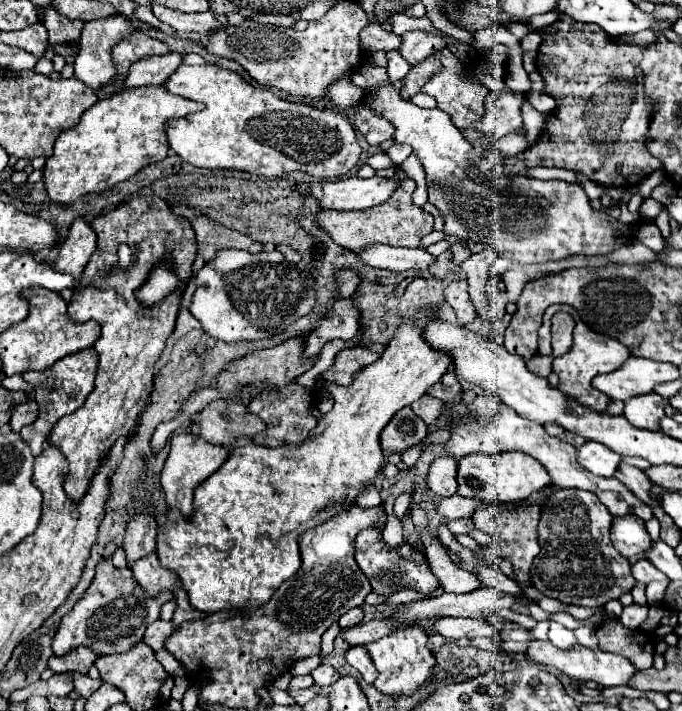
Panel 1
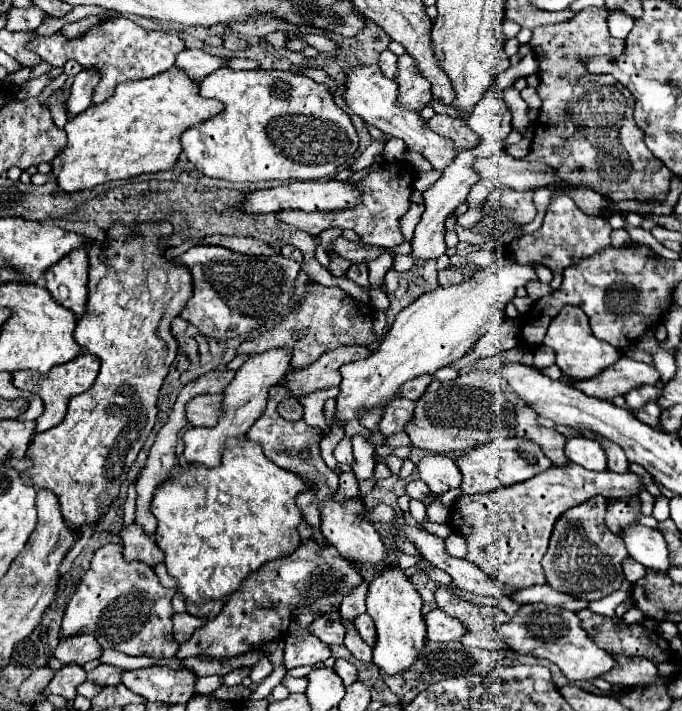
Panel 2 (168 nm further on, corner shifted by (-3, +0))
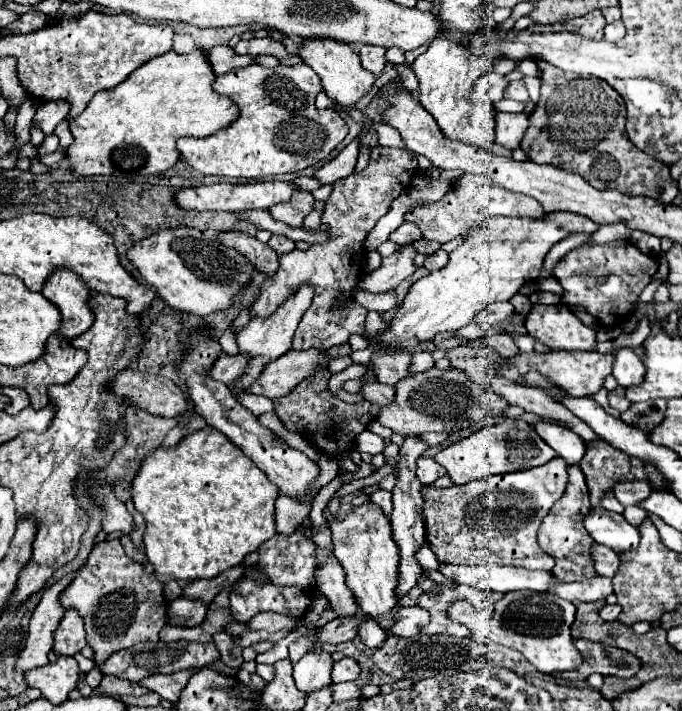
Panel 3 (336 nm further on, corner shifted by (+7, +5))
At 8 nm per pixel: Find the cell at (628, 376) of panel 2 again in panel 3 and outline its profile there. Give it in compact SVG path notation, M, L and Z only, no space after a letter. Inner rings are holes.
M549 351L545 355L541 353L525 353L525 355L515 355L507 361L503 361L499 367L495 367L497 373L501 373L503 377L507 377L509 381L521 381L521 377L529 371L539 371L541 375L549 377L553 383L557 383L557 387L565 389L569 395L573 397L591 397L595 395L601 387L603 381L607 379L607 375L611 375L613 369L613 361L615 355L613 353L569 353L569 351Z

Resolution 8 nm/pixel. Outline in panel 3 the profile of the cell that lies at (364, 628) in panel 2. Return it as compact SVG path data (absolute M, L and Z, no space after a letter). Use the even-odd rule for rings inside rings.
M369 619L359 625L357 635L359 635L359 639L361 639L367 647L373 647L373 649L379 647L379 645L385 641L385 637L387 637L387 633L381 631L375 621L369 621Z

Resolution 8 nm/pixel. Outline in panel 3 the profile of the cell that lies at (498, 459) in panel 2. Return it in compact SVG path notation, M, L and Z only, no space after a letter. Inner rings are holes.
M507 419L499 425L483 427L483 429L475 431L473 435L469 435L467 439L461 439L461 441L445 447L443 451L439 451L435 455L435 461L447 469L447 475L451 477L453 483L465 485L473 479L483 479L483 477L489 477L495 473L531 469L531 467L547 463L553 457L557 457L557 453L553 453L553 449L549 449L549 445L545 445L545 441L541 441L541 437L535 433L535 429L527 421Z

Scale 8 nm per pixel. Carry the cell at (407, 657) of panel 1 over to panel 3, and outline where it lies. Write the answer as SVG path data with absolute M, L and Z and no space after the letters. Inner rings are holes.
M363 503L349 513L347 519L331 523L331 533L333 555L345 569L347 587L353 591L361 613L369 615L381 629L389 631L397 621L395 611L399 609L399 549L393 541L389 517L375 503Z

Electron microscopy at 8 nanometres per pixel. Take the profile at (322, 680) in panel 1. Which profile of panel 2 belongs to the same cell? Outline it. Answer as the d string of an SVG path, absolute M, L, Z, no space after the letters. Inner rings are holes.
M337 660L335 662L335 672L341 676L345 686L349 686L349 684L353 684L357 680L357 668L347 660Z

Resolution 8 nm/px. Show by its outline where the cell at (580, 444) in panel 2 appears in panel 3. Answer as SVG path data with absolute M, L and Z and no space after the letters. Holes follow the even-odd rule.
M537 423L535 431L569 465L579 465L579 461L583 459L583 455L587 451L585 441L581 441L581 437L577 433L573 433L571 429L565 429L563 425Z

